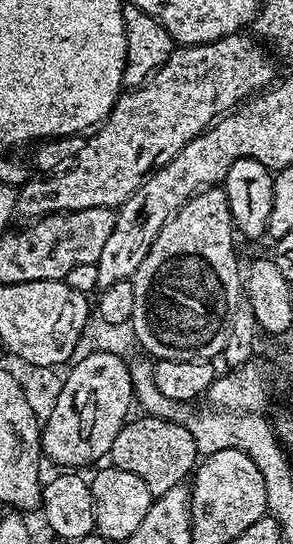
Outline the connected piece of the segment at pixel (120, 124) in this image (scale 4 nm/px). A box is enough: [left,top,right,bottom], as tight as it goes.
[16,34,276,222]

